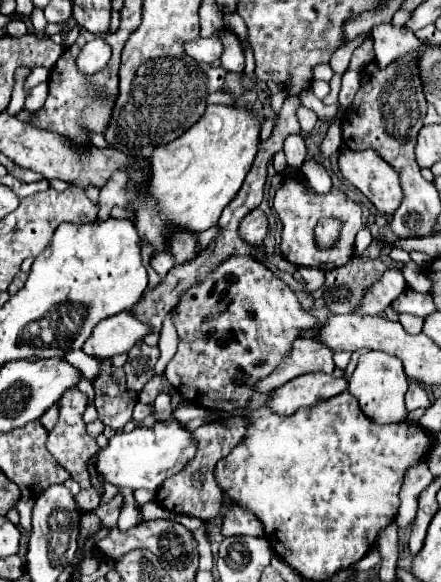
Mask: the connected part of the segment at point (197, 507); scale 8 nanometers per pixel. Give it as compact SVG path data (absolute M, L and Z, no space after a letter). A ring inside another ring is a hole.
M228 416L222 422L214 424L204 424L194 430L194 438L198 438L198 452L196 458L174 478L168 478L162 484L162 490L156 492L156 502L162 504L166 510L176 512L176 514L186 514L186 516L196 516L200 520L216 520L218 516L224 514L224 496L218 490L218 484L214 482L214 466L220 458L228 456L242 440L246 430L250 428L250 418L248 416Z

